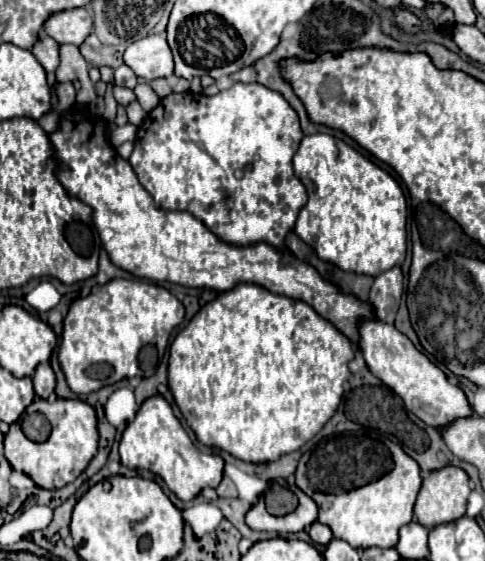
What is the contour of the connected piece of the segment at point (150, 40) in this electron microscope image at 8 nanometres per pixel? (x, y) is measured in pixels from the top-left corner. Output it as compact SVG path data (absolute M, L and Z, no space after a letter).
M149 34L125 50L125 64L143 80L173 76L173 56L169 44L159 34Z

